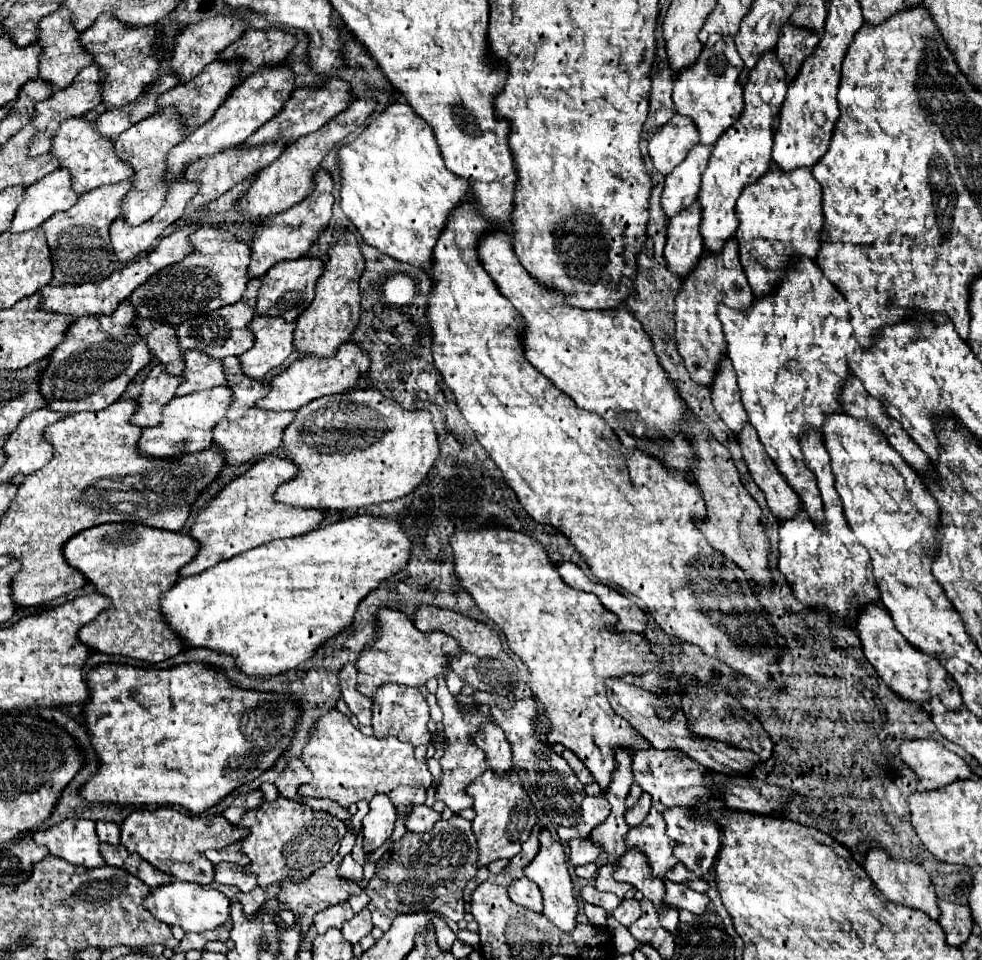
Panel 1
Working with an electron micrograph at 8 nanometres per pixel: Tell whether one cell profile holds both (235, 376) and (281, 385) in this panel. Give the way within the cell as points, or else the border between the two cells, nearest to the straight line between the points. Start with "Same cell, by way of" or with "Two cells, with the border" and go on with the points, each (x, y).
Two cells, with the border (256, 406), (257, 402), (259, 402), (260, 399), (263, 399), (270, 392), (269, 384)

